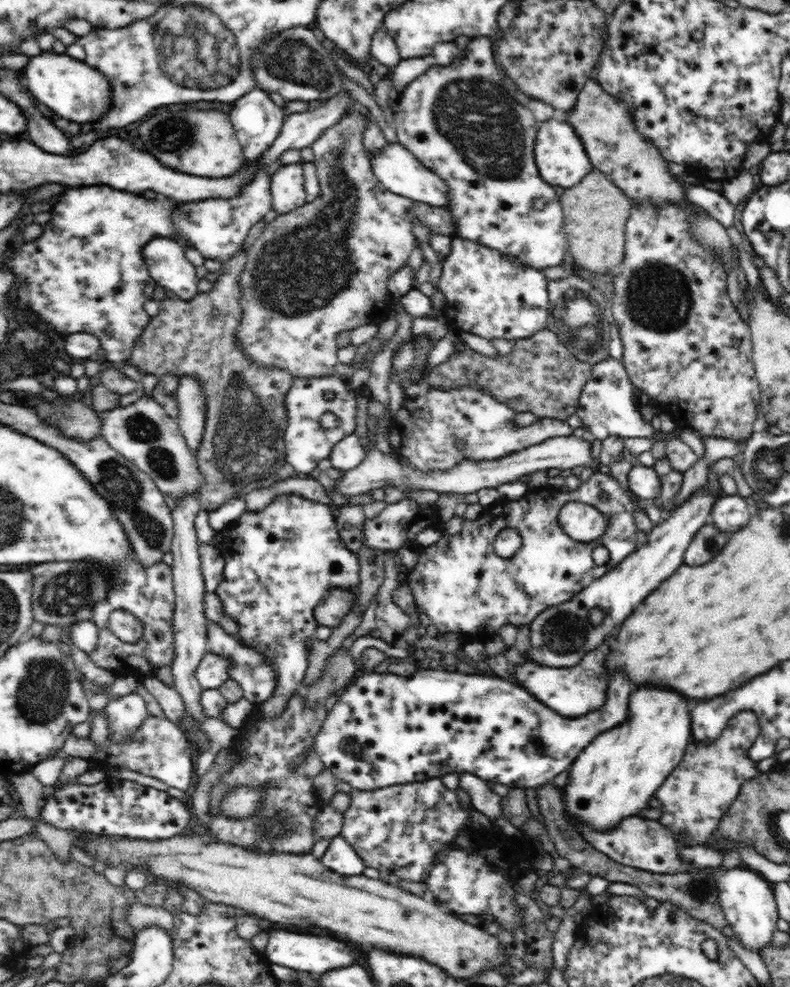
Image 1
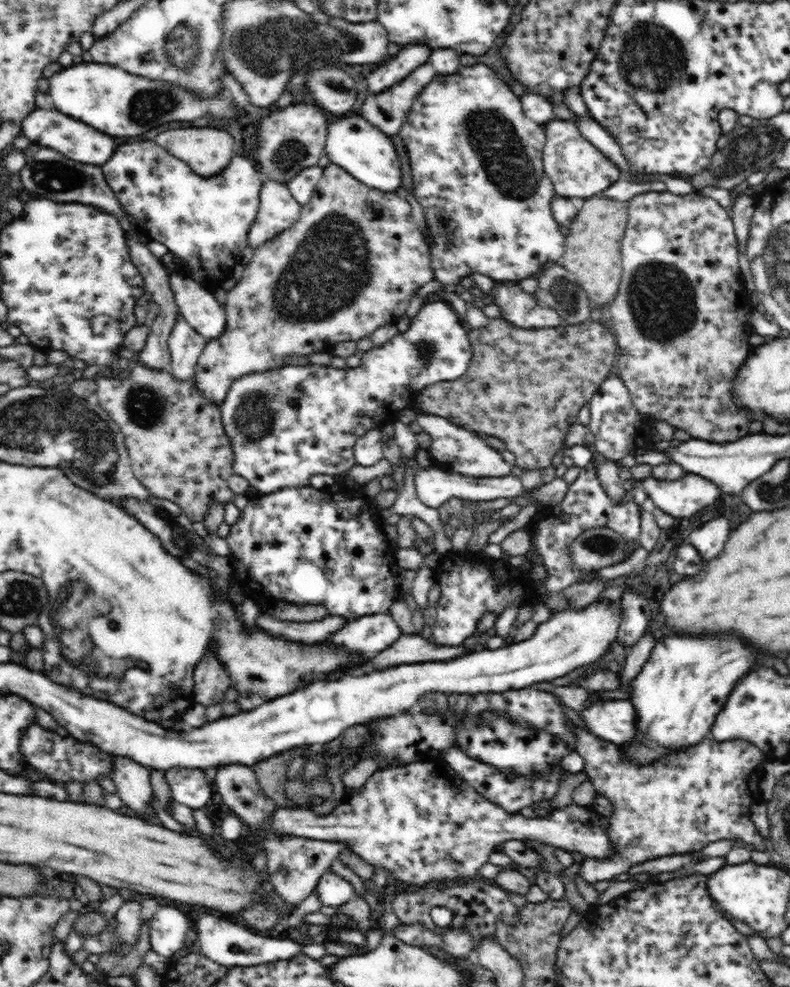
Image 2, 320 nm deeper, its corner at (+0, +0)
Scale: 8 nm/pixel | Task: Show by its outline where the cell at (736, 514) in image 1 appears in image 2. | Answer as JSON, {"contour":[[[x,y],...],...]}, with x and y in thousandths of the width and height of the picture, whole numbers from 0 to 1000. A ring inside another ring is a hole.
{"contour":[[[916,522],[904,524],[889,533],[871,538],[868,547],[881,555],[891,569],[906,565],[922,547],[925,536]]]}

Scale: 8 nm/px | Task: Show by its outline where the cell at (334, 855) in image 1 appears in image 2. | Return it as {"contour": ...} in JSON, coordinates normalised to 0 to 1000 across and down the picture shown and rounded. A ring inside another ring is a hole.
{"contour":[[[419,881],[405,889],[399,901],[406,918],[432,918],[452,908],[446,896]]]}

